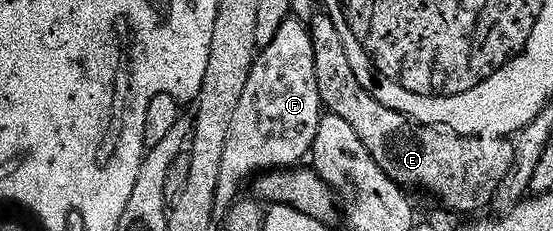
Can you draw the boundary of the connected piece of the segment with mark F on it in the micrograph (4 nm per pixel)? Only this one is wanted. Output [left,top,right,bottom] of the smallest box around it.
[217,16,323,215]

